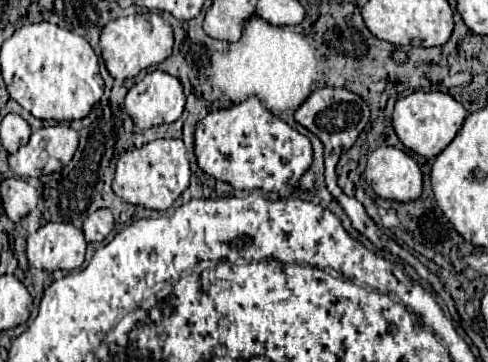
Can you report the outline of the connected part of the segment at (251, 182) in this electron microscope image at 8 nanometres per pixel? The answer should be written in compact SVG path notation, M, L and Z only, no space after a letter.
M255 96L231 108L209 112L195 128L194 153L199 168L217 180L229 182L237 190L261 188L267 192L297 184L313 158L309 138L273 116Z

